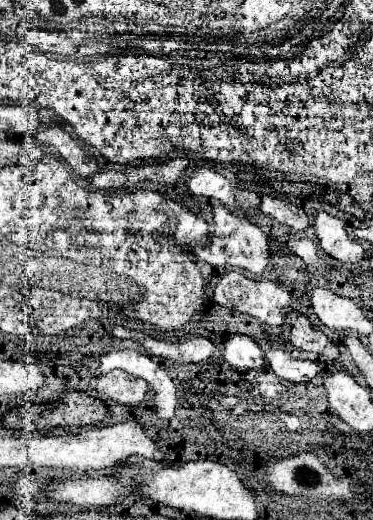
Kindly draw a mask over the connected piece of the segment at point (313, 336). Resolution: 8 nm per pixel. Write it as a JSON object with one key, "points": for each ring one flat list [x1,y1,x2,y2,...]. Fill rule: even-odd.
{"points":[[291,311,287,317,289,317,289,323,291,323,291,343,297,349,311,351,311,353,323,355,327,359,339,357,337,343,333,343,317,325,313,325,309,321,309,317,305,317,297,311]]}

